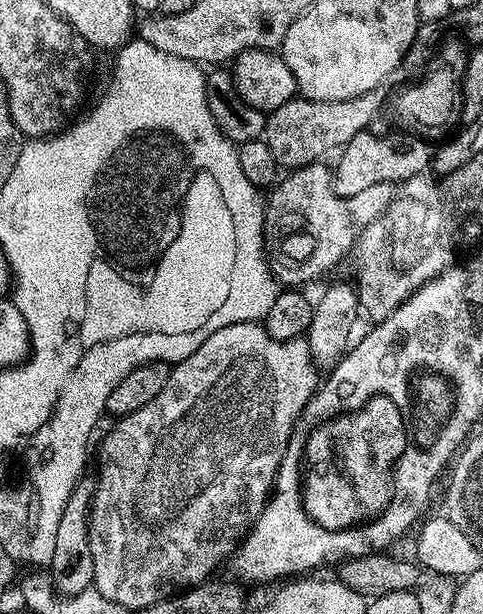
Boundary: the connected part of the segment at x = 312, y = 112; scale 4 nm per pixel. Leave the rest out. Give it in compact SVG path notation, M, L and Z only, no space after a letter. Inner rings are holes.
M420 24L417 35L399 66L389 71L387 78L377 83L373 91L365 91L365 95L357 95L357 99L336 101L311 101L308 97L296 95L291 100L281 103L281 107L277 107L272 113L266 114L267 126L263 128L262 140L266 141L269 151L273 151L273 159L277 159L279 166L290 171L300 169L303 165L316 164L326 153L334 154L342 150L343 146L349 143L349 139L353 139L353 135L370 130L371 120L382 111L383 104L385 109L393 91L406 86L431 58L431 40L435 37L431 29L434 28L430 24Z

